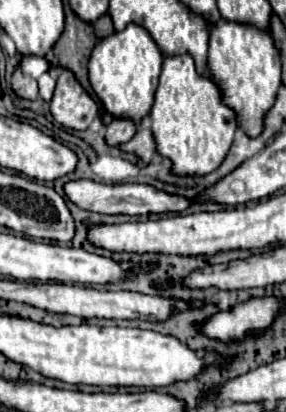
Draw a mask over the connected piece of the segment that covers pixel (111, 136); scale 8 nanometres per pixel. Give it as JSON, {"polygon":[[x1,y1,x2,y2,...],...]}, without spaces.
{"polygon":[[113,120,109,126,107,126,107,132,105,132,105,142,109,146,119,146,119,144,125,144,129,142,133,136,135,136,135,122,131,120]]}

